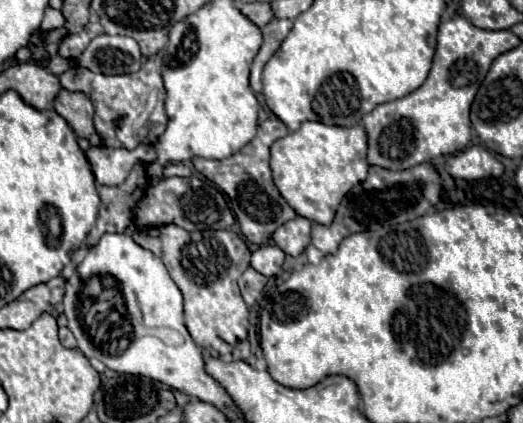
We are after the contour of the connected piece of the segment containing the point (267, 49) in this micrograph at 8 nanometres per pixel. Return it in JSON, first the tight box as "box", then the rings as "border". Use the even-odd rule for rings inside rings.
{"box":[249,18,292,92],"border":[[[274,18],[272,22],[268,22],[264,28],[262,28],[262,34],[264,34],[264,42],[262,42],[262,48],[260,52],[256,54],[254,62],[252,62],[252,72],[250,72],[249,83],[250,88],[254,92],[260,92],[262,90],[262,82],[260,82],[260,76],[262,76],[262,68],[264,64],[268,62],[268,58],[280,48],[282,40],[286,38],[286,34],[290,32],[292,28],[292,20],[278,20]]]}

